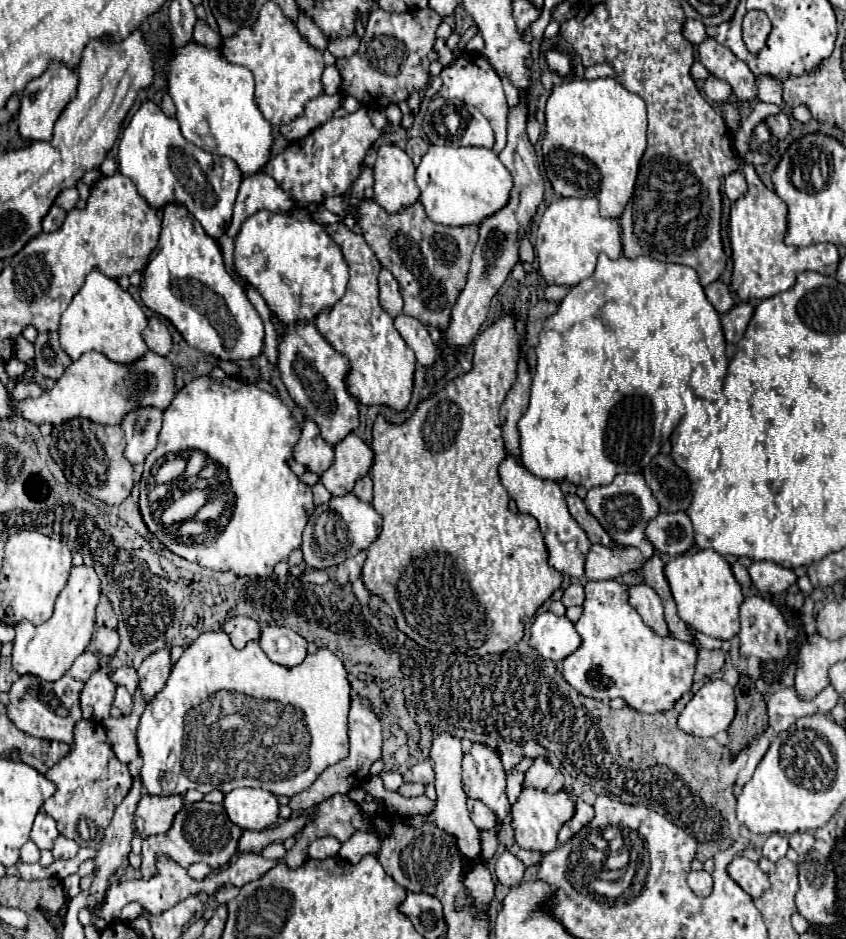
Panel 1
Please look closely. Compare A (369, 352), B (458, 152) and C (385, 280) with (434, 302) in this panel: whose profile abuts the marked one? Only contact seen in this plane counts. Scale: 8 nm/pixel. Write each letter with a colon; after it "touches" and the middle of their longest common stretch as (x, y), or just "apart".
A: touches (371, 250)
B: touches (442, 223)
C: touches (398, 286)

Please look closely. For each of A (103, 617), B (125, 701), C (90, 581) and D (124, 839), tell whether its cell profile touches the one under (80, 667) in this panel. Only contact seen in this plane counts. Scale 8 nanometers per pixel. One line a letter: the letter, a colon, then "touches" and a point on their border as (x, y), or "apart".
A: apart
B: apart
C: touches (76, 658)
D: apart

